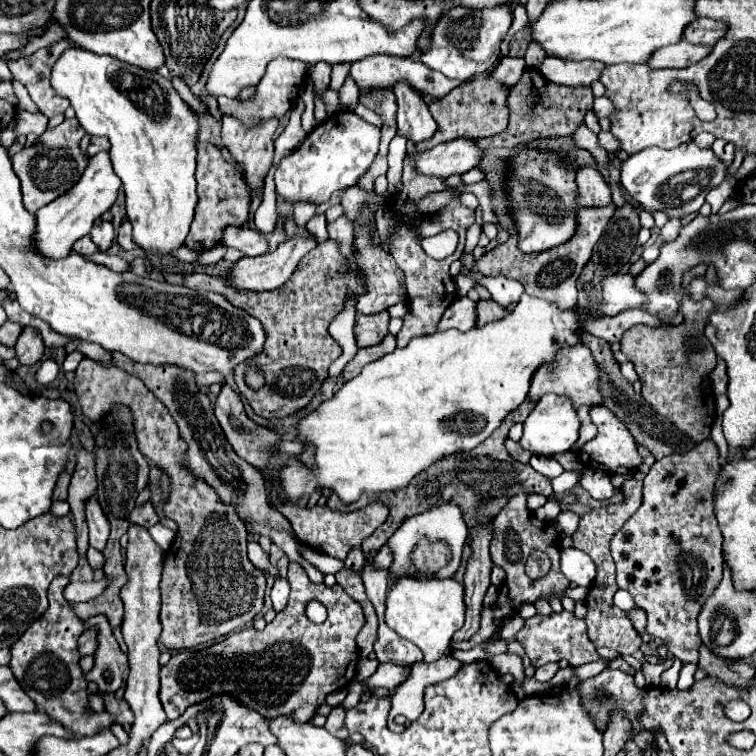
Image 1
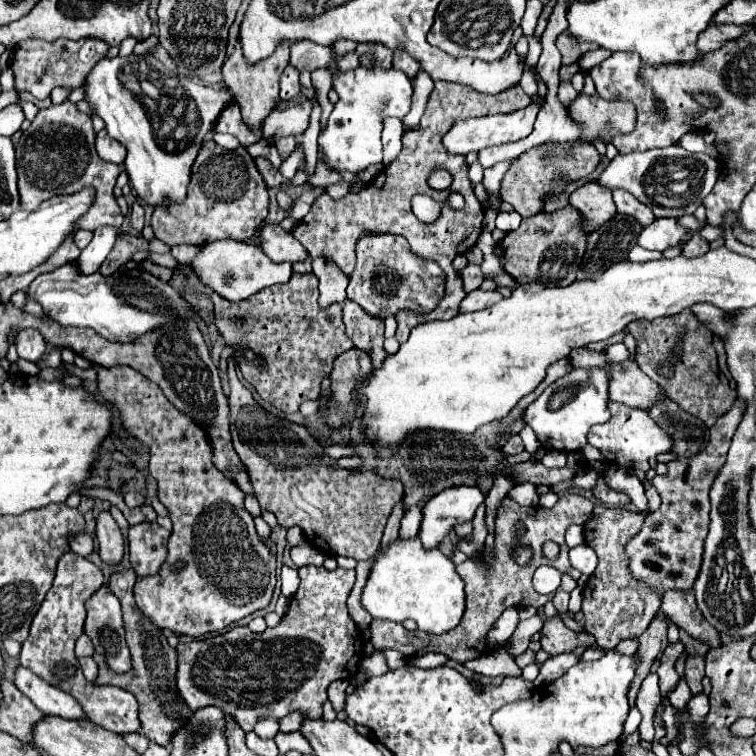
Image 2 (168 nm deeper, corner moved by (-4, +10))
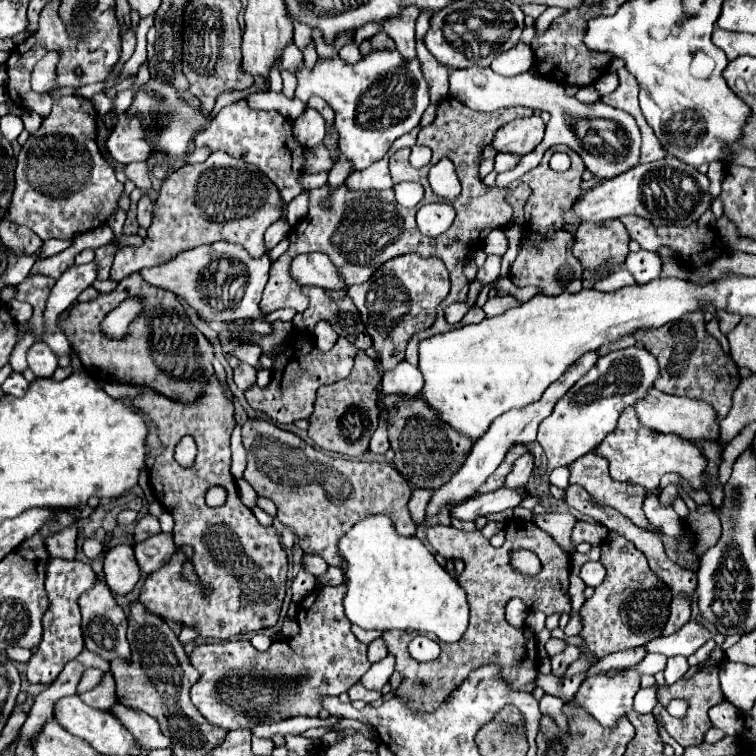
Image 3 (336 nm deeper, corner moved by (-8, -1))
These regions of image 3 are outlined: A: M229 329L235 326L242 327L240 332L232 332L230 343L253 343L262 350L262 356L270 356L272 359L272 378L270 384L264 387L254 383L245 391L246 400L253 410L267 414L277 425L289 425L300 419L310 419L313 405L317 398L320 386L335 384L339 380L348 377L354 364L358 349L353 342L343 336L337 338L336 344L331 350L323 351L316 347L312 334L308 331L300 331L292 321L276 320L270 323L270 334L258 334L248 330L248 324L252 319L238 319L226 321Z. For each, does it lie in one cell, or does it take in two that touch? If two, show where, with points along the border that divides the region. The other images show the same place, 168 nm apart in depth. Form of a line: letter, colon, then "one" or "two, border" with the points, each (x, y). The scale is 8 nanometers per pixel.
A: one

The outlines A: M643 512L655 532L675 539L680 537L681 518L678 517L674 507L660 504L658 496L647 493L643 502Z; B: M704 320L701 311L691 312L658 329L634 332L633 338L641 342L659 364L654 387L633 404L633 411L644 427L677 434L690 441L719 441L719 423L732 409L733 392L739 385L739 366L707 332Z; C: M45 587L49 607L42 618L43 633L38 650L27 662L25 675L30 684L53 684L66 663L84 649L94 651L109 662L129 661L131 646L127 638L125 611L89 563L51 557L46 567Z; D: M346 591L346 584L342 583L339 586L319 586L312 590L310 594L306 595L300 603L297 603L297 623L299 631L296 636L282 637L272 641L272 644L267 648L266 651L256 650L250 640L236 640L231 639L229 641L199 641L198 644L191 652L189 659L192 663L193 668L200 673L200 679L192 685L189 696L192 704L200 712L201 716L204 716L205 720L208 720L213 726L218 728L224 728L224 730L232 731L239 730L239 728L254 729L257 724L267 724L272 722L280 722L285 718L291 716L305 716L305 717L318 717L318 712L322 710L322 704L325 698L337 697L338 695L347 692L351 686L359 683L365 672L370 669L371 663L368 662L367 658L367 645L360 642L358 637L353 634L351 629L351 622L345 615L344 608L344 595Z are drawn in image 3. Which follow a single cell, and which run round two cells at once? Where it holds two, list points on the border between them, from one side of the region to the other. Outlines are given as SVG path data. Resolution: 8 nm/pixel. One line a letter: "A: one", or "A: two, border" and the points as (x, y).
A: one
B: two, border (654, 387), (666, 393), (705, 401), (715, 411), (715, 419), (718, 423)
C: two, border (98, 578), (77, 600), (85, 648)
D: one

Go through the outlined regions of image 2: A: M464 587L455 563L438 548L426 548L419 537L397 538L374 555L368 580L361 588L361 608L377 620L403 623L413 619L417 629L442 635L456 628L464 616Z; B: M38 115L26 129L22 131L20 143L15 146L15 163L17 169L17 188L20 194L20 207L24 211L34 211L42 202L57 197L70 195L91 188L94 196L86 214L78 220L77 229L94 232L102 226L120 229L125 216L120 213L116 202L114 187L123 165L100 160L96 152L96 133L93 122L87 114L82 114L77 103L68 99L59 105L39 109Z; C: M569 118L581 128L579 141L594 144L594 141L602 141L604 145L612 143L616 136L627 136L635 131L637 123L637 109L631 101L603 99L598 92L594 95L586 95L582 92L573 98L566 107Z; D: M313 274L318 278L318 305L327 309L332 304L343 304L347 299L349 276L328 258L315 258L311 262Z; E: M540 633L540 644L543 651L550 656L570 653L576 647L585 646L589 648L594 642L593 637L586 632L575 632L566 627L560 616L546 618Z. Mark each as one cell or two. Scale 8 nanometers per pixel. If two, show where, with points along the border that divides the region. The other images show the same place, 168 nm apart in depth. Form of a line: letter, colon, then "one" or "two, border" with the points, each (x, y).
A: one
B: one
C: one
D: one
E: one

